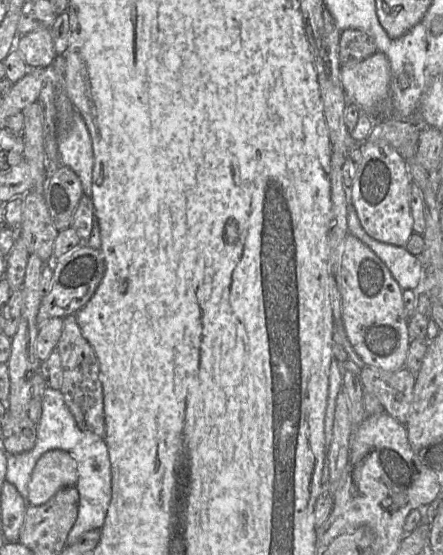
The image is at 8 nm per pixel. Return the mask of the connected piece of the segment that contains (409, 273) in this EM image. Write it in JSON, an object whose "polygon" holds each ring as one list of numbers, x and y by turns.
{"polygon":[[348,188,348,234,357,237,361,242,367,245,387,266,392,276,397,281,402,290,411,289,414,291,421,290,423,279,423,268,421,257,412,255,406,247,395,246,388,243,383,243,370,237,360,225,356,211,352,208,349,202,349,188]]}

